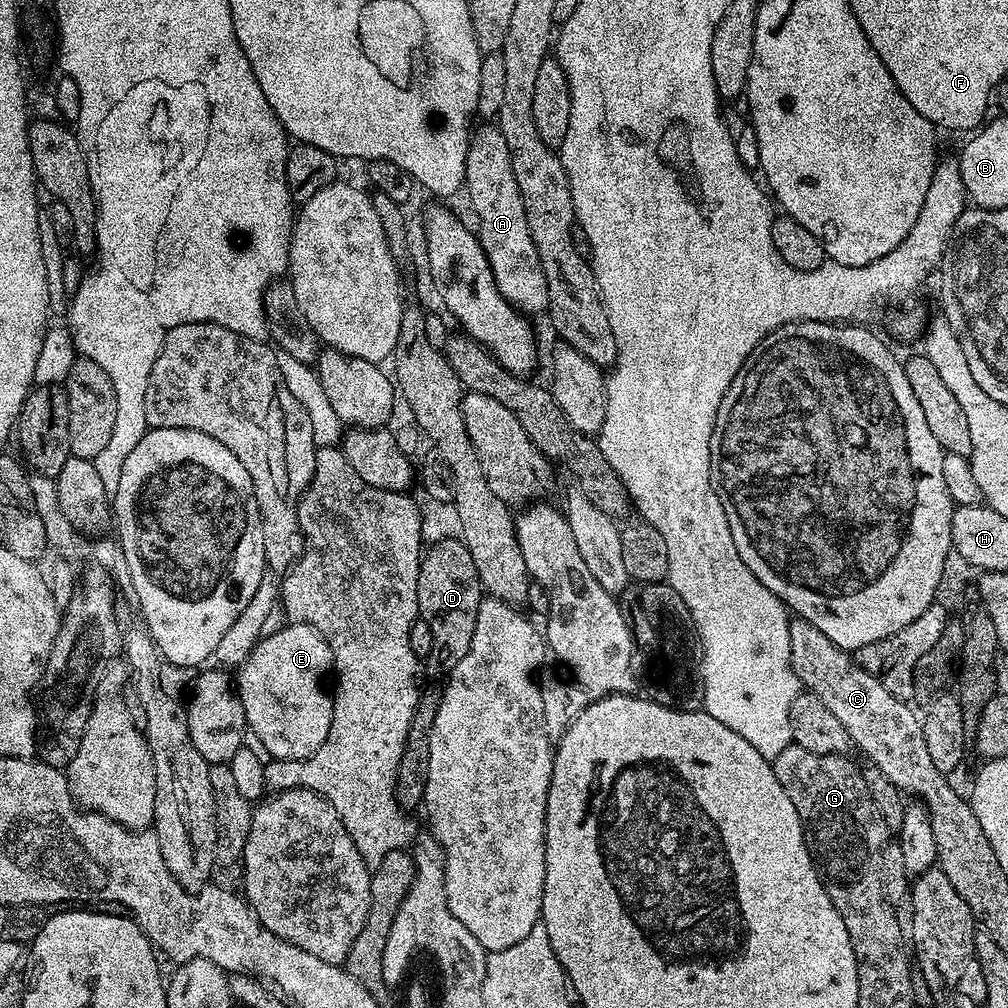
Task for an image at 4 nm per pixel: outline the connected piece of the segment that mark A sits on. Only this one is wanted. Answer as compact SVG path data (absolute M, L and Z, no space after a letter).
M484 122L479 128L480 125L471 133L464 171L468 200L478 220L476 233L490 262L499 292L513 307L534 316L534 313L543 313L548 307L548 287L537 246L526 222L526 206L522 206L522 194L514 179L510 146L506 146L506 137L495 123Z

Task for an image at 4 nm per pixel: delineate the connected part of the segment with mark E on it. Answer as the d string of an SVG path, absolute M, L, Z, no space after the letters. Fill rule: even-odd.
M291 622L276 634L261 638L248 659L239 665L238 695L244 707L244 717L251 735L252 732L256 735L255 743L271 759L305 760L314 754L314 750L318 750L318 746L322 746L322 742L326 742L332 721L332 696L329 689L328 692L324 689L324 679L327 676L329 679L332 671L332 651L326 638L322 638L322 634L318 634L318 630L310 626Z

